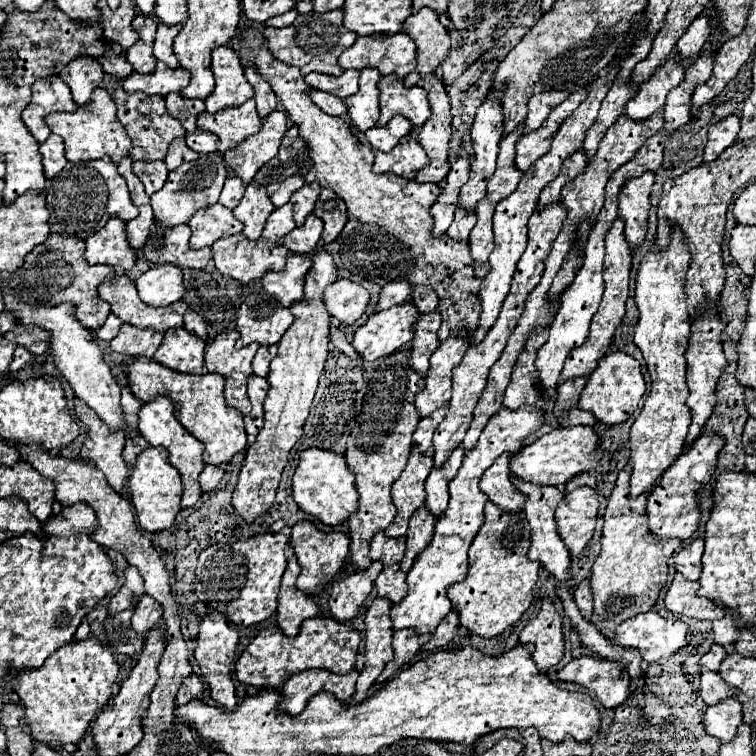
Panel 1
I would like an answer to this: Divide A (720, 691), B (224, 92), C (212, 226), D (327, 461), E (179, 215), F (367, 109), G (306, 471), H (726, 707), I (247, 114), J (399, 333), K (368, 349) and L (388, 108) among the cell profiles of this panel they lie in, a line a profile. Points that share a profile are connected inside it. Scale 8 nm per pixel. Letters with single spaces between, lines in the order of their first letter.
A
B
C
D G
E
F
H
I
J K
L

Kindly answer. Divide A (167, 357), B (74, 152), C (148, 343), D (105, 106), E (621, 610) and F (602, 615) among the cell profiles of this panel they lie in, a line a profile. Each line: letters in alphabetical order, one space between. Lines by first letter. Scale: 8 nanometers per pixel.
A
B D
C
E F

